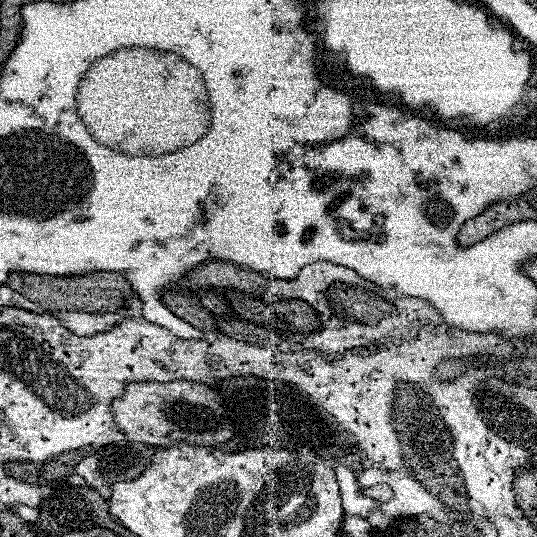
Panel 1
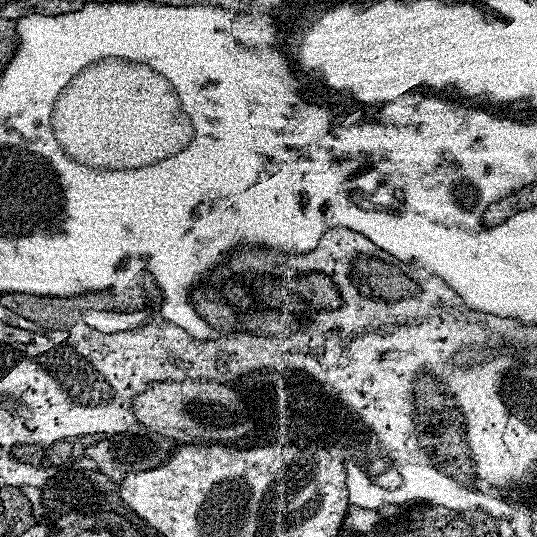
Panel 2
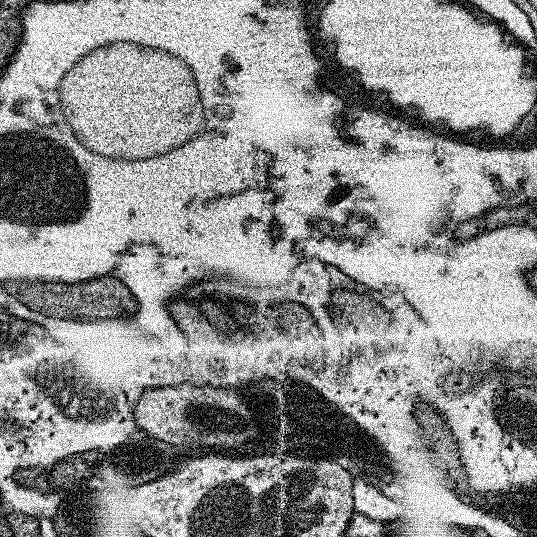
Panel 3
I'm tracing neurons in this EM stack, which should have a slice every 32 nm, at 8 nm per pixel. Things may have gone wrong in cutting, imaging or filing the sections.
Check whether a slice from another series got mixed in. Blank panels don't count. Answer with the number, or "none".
none

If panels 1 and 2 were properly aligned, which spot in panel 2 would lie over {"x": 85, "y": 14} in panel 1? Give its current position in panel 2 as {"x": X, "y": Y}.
{"x": 72, "y": 28}

